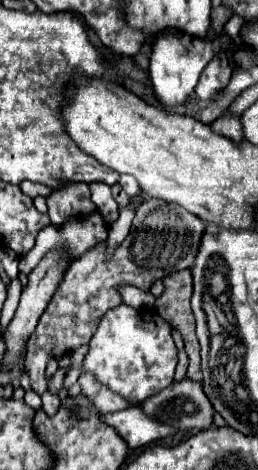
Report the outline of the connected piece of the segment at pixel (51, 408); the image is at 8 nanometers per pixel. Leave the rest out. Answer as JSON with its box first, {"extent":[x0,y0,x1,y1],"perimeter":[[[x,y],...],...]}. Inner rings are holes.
{"extent":[42,390,60,416],"perimeter":[[[46,390],[46,392],[42,394],[42,408],[44,408],[44,412],[46,412],[48,416],[50,416],[50,414],[56,414],[58,406],[60,406],[58,394],[52,394],[50,390]]]}

